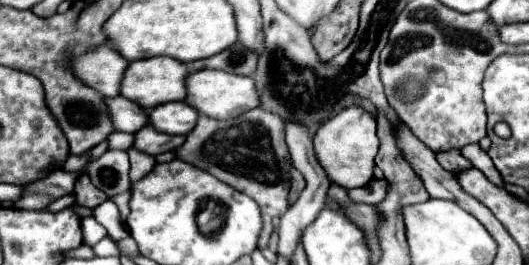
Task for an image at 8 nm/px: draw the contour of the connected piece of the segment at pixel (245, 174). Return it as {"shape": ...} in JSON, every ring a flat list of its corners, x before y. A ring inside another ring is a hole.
{"shape":[[262,107,250,109,248,113,230,121,218,121,200,115,196,129,186,135,184,145,178,147,174,153,176,159,182,159,198,169,206,169,216,179,246,193,260,205,264,227,259,235,258,248,267,248,273,232,272,219,284,215,288,209,290,187,284,183,284,161,288,157,288,147,284,141,282,119,276,113,266,111],[272,175,276,175,274,183]]}

